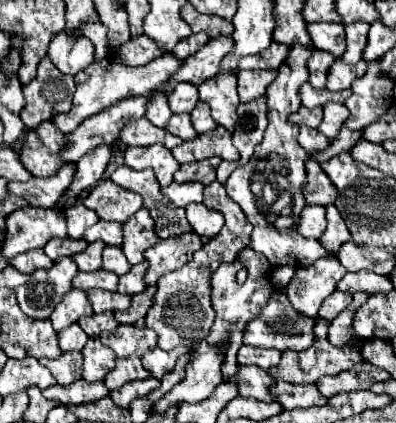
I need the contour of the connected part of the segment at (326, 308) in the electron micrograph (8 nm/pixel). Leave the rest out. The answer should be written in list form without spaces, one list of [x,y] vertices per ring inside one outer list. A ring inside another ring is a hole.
[[[336,291],[336,293],[332,293],[332,295],[322,303],[322,307],[320,307],[320,311],[318,311],[318,317],[324,319],[324,321],[332,321],[342,309],[346,309],[346,307],[350,305],[350,301],[352,301],[352,295],[350,295],[350,293]]]

